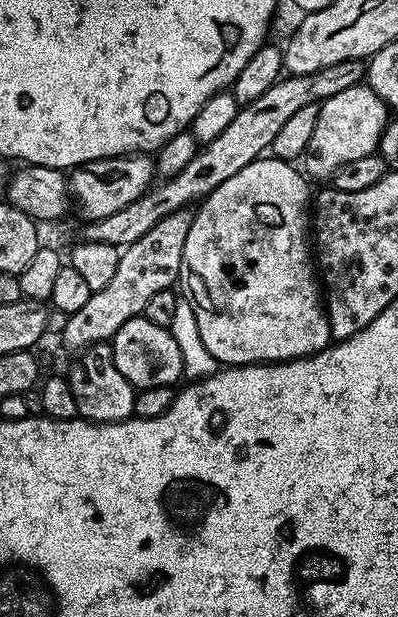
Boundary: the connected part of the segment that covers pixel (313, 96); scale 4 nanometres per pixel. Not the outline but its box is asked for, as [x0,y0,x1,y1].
[80,59,367,249]

